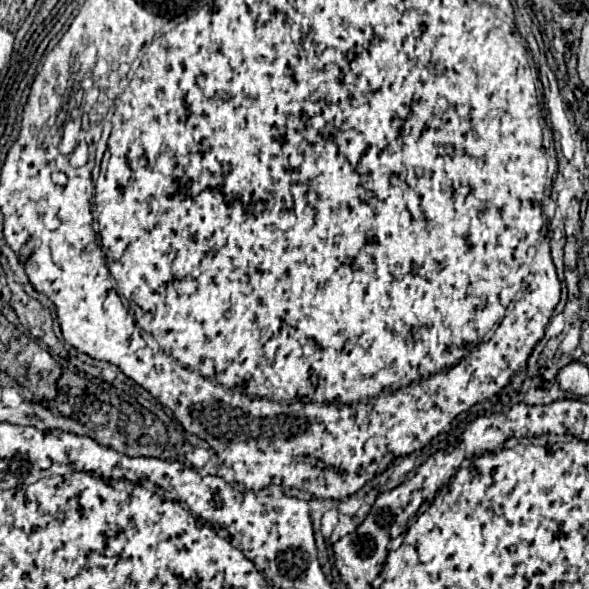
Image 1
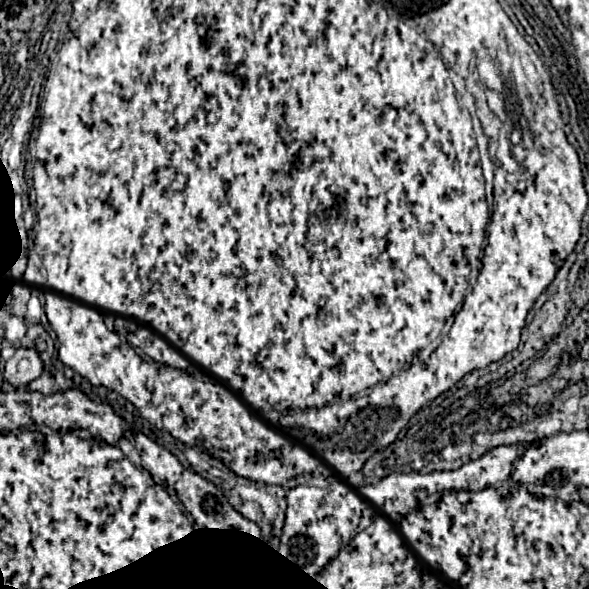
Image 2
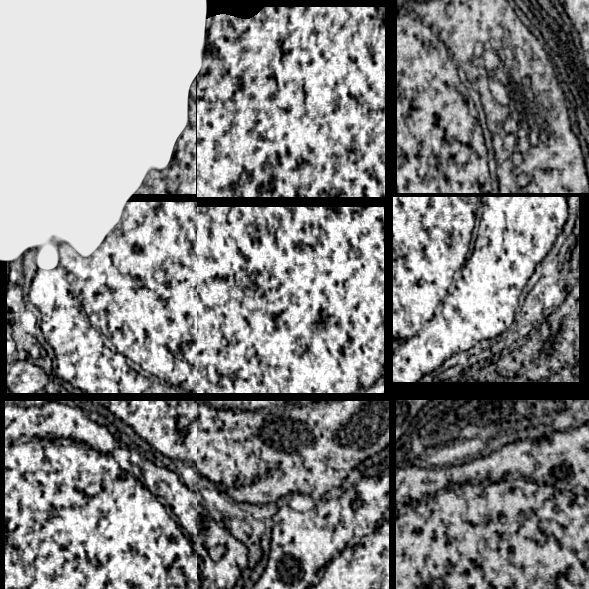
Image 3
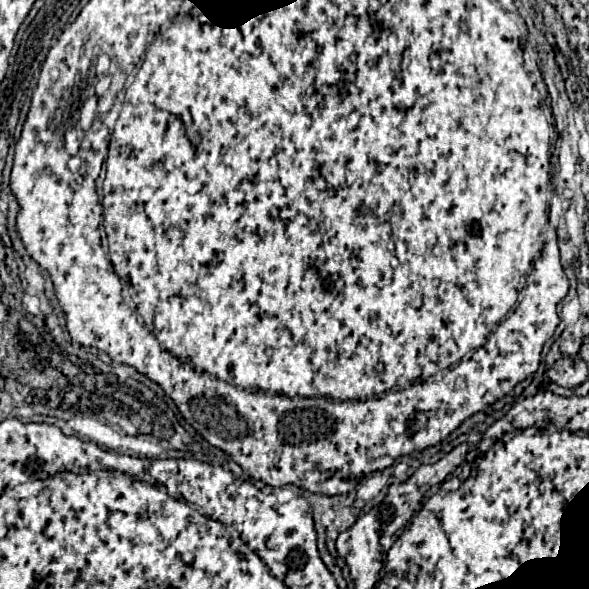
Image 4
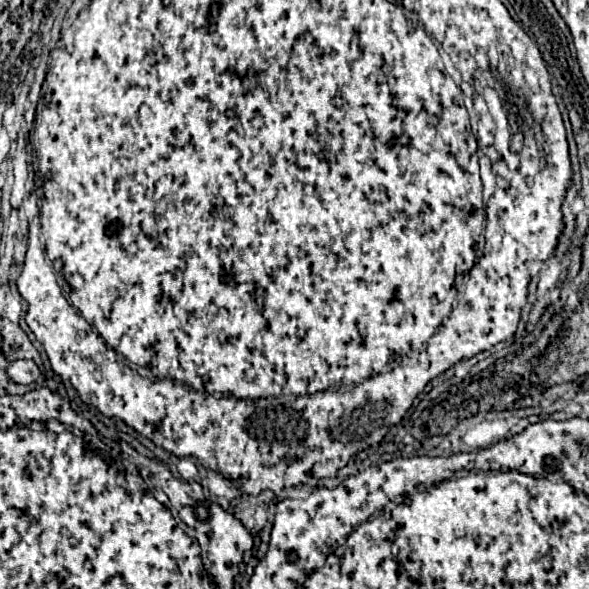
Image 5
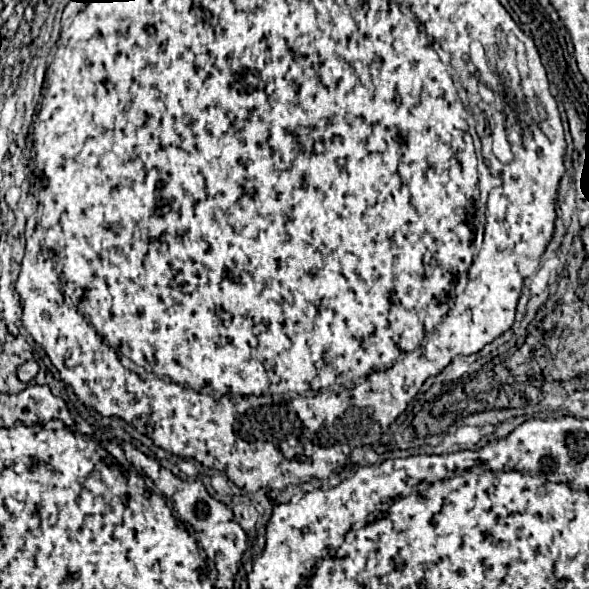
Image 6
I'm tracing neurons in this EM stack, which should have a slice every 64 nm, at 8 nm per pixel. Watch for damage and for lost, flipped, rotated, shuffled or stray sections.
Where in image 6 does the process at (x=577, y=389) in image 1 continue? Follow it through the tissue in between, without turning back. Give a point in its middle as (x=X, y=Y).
(x=26, y=372)

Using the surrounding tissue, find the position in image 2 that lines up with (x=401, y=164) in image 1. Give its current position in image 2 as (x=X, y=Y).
(x=182, y=171)

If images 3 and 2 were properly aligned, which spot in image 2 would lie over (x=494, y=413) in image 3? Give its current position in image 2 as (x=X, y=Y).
(x=485, y=416)

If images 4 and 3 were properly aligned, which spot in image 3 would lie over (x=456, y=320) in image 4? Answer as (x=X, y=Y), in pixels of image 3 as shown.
(x=139, y=325)

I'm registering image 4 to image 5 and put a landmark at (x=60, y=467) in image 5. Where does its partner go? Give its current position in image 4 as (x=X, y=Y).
(x=528, y=467)

